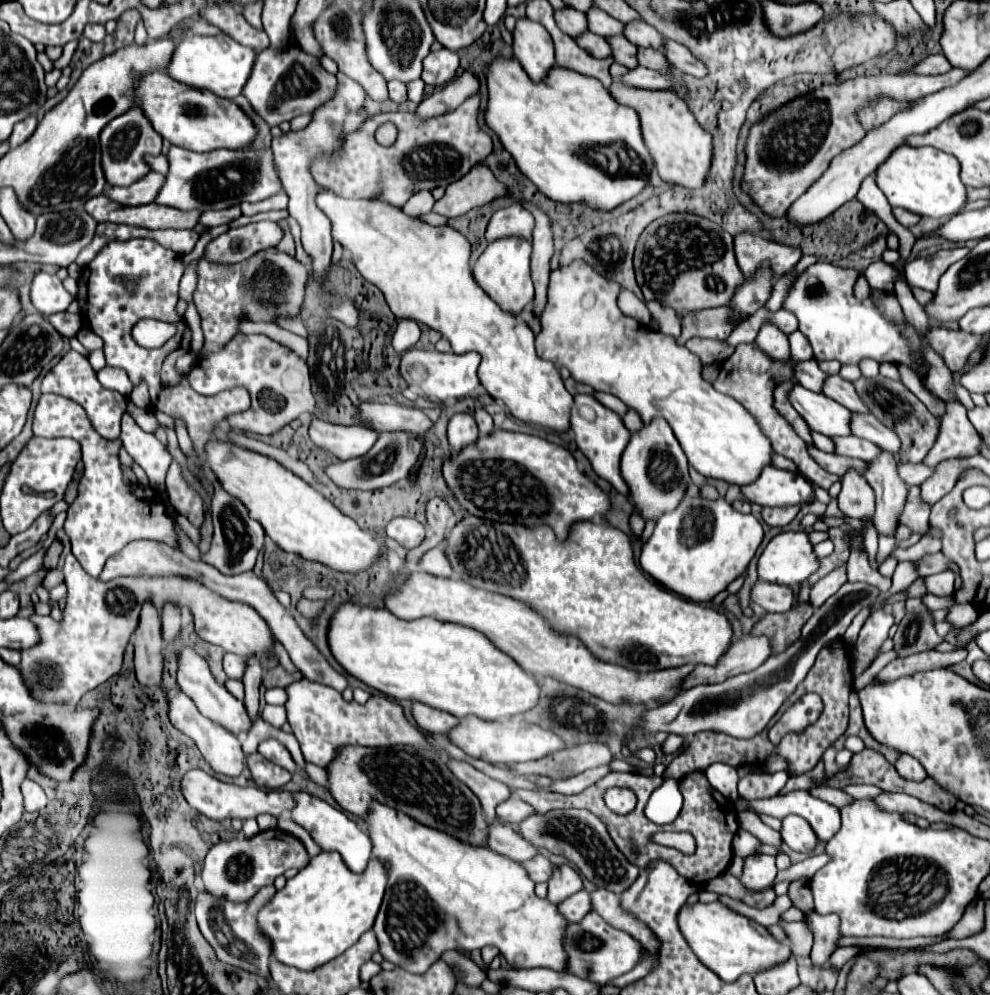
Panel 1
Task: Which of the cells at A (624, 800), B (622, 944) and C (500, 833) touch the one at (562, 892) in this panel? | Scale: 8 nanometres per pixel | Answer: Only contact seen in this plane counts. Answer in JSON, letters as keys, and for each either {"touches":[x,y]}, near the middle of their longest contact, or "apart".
{"A":"apart","B":"apart","C":"apart"}

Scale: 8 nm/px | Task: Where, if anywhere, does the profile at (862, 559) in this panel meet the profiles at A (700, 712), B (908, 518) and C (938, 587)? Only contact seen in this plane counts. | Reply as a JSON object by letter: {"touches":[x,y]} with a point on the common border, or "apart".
{"A":{"touches":[867,583]},"B":"apart","C":"apart"}

